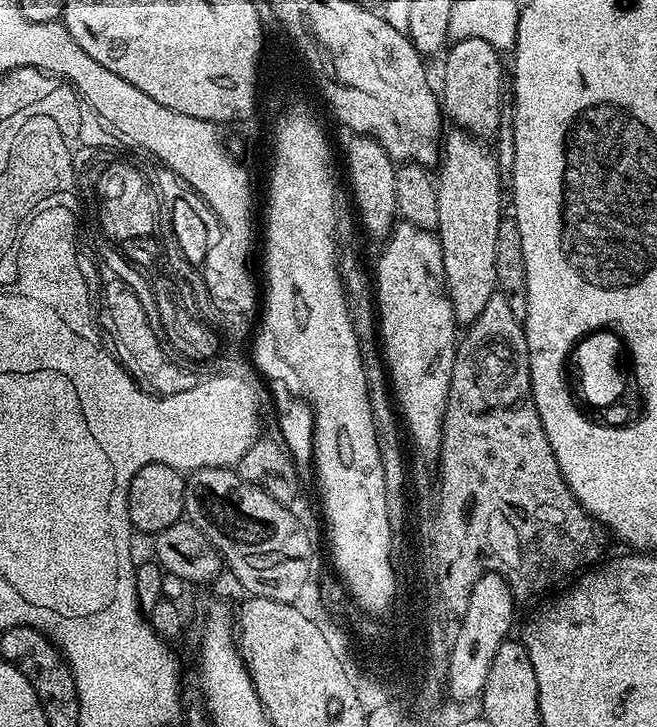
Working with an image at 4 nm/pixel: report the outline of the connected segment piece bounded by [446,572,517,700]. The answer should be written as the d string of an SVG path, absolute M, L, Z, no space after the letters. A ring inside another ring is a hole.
M486 572L474 582L466 610L459 617L460 630L455 633L454 650L450 651L450 668L446 681L446 692L456 700L472 700L483 693L486 678L490 674L490 662L498 654L498 646L509 639L512 615L516 612L517 601L512 587L503 576Z

